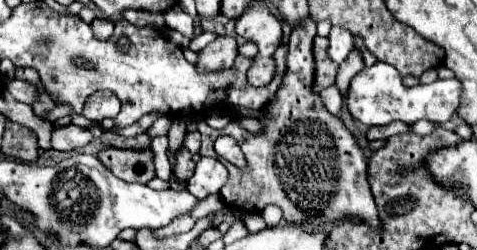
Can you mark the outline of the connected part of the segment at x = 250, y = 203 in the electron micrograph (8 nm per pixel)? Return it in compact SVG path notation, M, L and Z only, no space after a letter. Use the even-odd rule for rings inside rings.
M305 18L305 24L293 28L281 88L275 92L273 100L261 108L261 116L257 116L261 132L245 130L239 120L231 120L223 130L199 122L199 132L203 136L199 154L215 156L227 166L229 180L221 188L227 206L245 212L261 212L267 204L275 204L283 210L287 224L297 224L301 228L321 228L341 218L357 218L365 220L369 228L381 230L381 218L377 216L377 206L367 182L367 160L363 150L345 124L329 114L319 96L311 92L315 74L311 48L315 34L317 28L311 18ZM223 134L237 140L247 160L245 168L237 168L215 154L213 142Z

